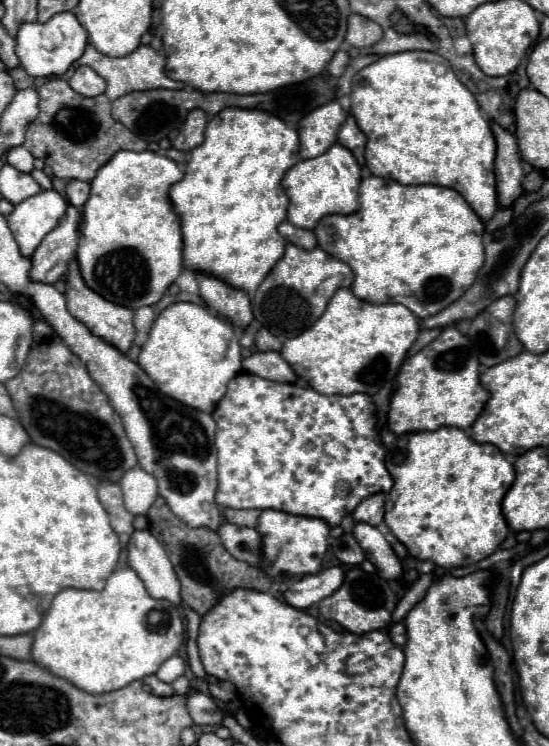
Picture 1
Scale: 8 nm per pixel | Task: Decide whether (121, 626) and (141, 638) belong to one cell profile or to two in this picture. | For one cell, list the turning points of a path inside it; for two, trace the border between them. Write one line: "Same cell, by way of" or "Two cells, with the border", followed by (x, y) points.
Same cell, by way of (131, 634)

